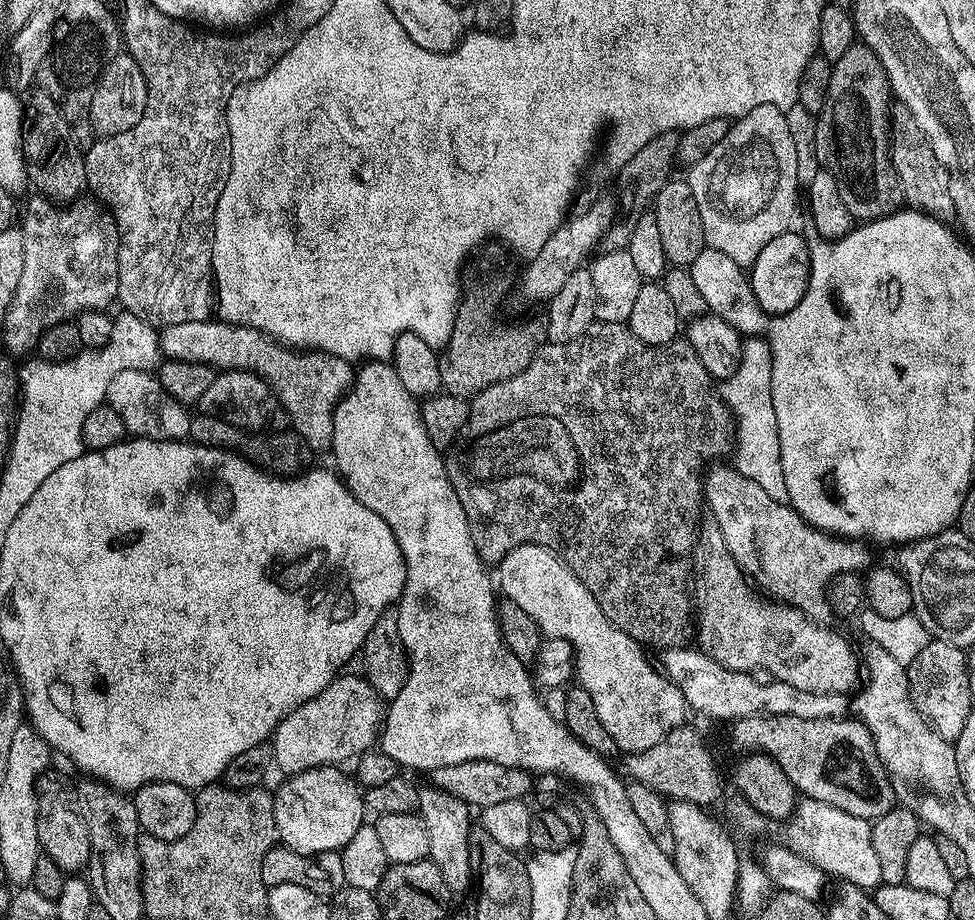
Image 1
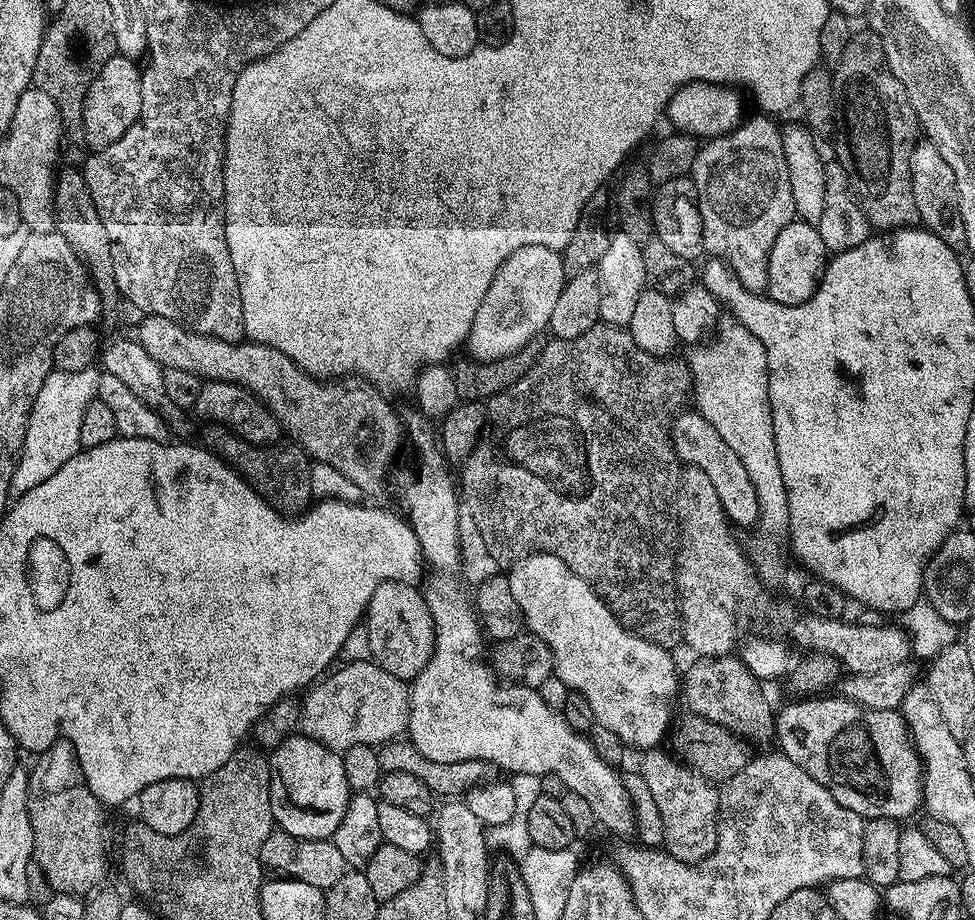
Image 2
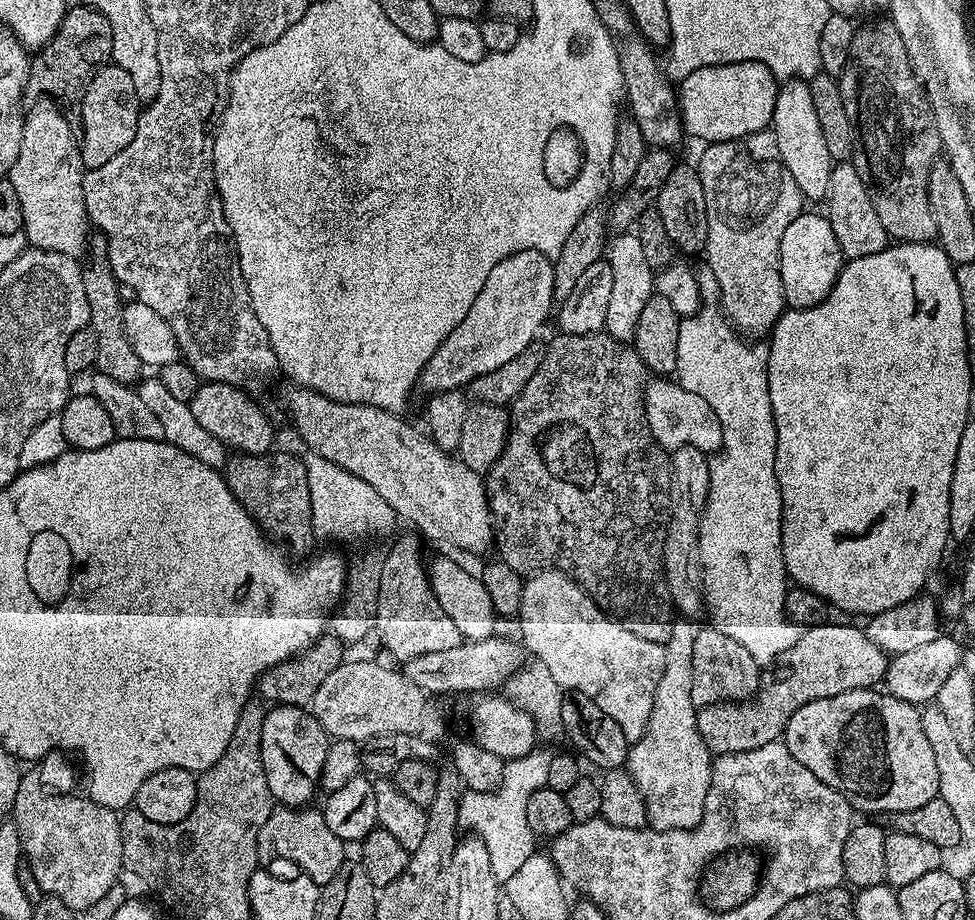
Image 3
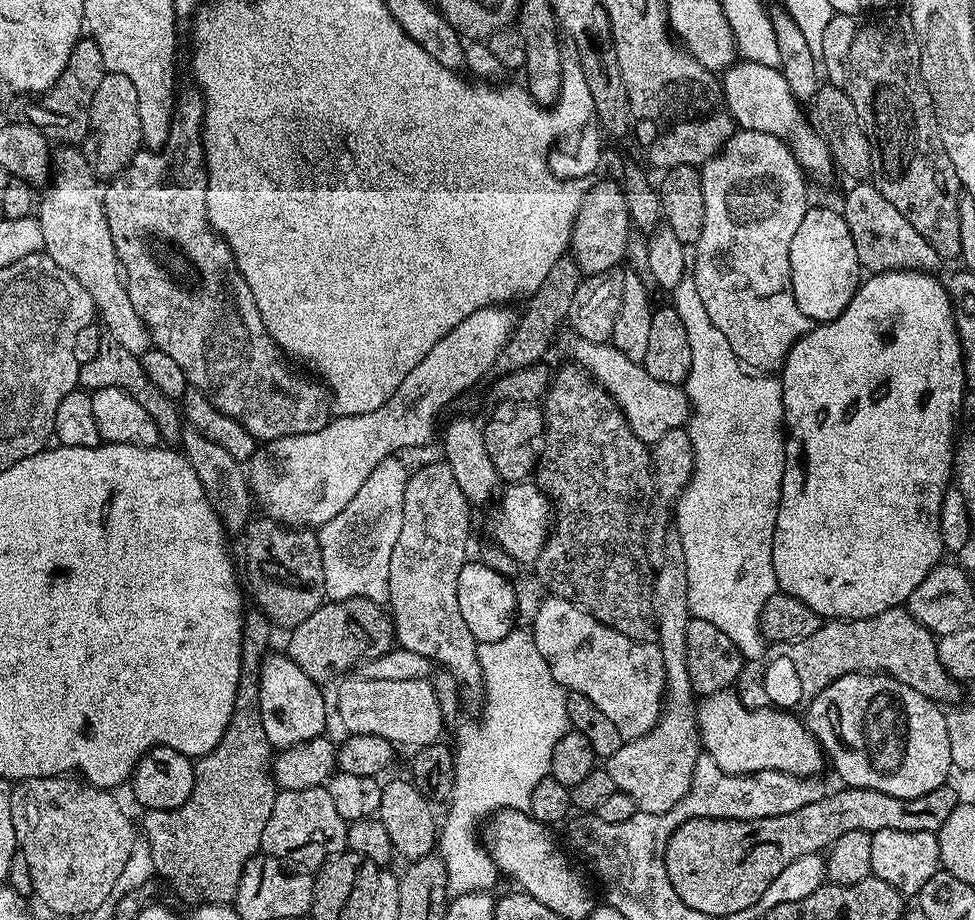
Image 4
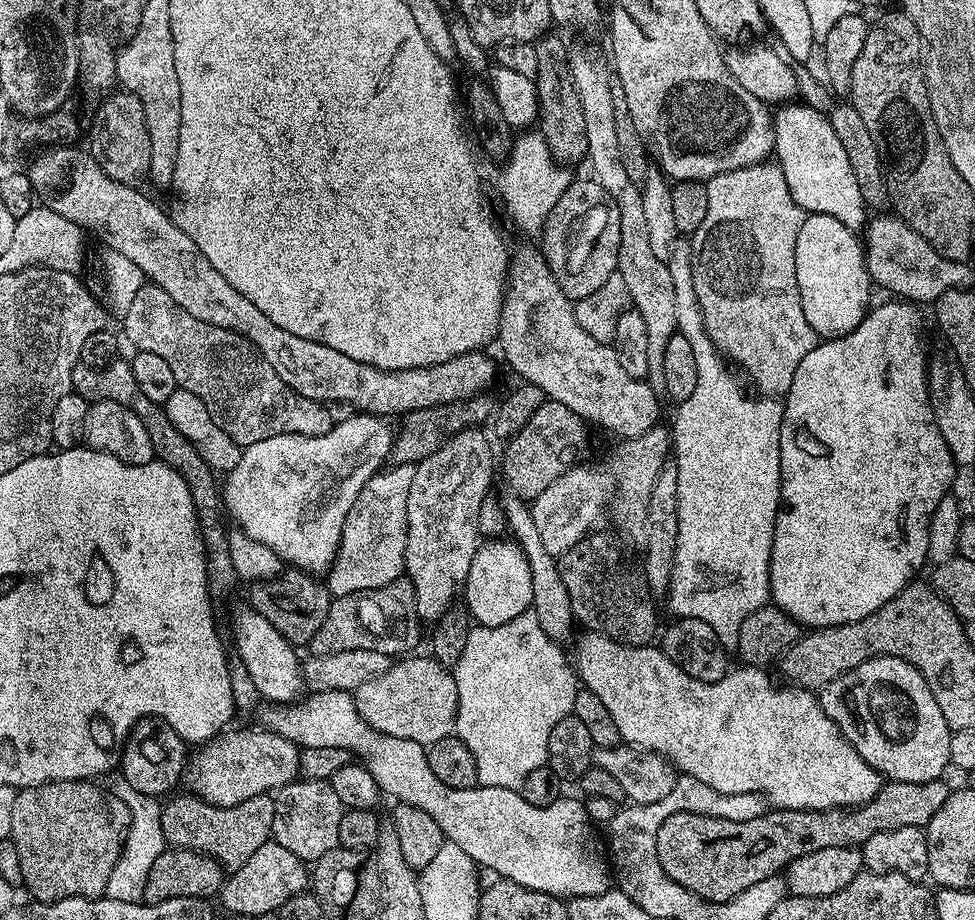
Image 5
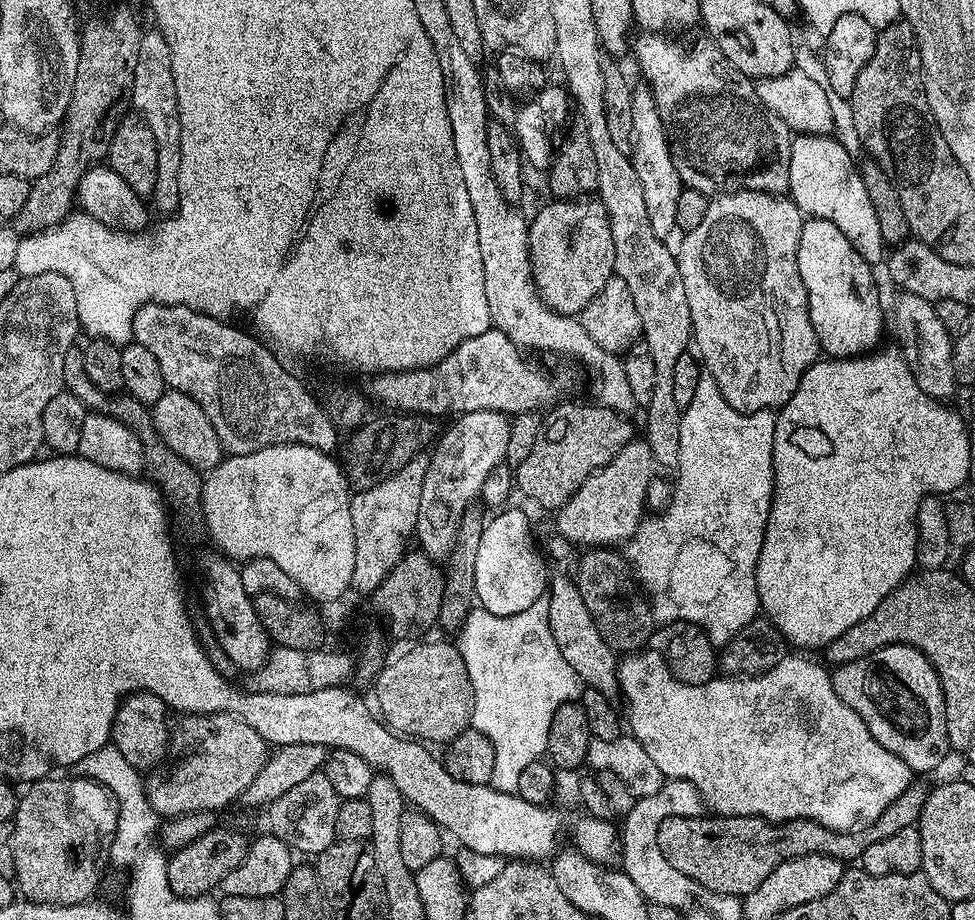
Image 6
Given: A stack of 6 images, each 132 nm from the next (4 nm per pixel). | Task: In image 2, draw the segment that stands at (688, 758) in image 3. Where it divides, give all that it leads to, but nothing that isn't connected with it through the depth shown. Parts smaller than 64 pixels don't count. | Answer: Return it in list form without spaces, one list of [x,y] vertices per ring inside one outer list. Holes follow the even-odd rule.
[[[645,751],[638,771],[646,778],[646,786],[652,791],[654,803],[662,813],[663,847],[683,864],[699,864],[711,855],[718,842],[719,791],[690,768],[675,759],[670,760],[660,751]]]

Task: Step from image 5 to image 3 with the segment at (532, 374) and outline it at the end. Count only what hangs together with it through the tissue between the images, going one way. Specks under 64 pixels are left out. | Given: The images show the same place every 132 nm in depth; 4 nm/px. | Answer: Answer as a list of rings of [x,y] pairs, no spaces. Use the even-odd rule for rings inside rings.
[[[649,379],[644,389],[644,409],[654,438],[666,449],[694,446],[705,454],[716,454],[724,447],[722,422],[718,422],[718,414],[714,414],[710,402],[698,398],[698,394],[690,394],[675,379]]]

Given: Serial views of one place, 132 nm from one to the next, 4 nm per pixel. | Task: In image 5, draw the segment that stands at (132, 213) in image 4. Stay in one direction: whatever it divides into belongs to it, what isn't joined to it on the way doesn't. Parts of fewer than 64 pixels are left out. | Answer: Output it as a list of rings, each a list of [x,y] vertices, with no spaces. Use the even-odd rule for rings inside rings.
[[[141,283],[130,306],[122,313],[122,320],[124,336],[133,344],[133,349],[153,352],[165,360],[174,373],[177,385],[190,390],[190,394],[198,394],[206,410],[210,410],[214,422],[218,422],[218,426],[222,426],[222,430],[226,430],[226,434],[230,434],[241,449],[249,448],[254,442],[262,442],[262,438],[274,438],[274,434],[317,436],[326,434],[332,428],[334,417],[324,409],[327,407],[321,401],[302,398],[302,394],[290,390],[290,386],[278,378],[274,366],[262,358],[260,349],[246,337],[225,328],[210,326],[194,318],[194,314],[186,314],[186,310],[182,310],[182,306],[178,306],[178,302],[174,302],[174,298],[170,298],[170,294],[156,284]]]

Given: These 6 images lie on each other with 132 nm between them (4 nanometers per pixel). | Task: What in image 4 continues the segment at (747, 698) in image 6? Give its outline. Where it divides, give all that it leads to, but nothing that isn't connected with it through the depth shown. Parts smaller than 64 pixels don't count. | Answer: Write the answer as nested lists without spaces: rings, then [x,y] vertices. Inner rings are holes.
[[[548,594],[545,597],[536,608],[536,617],[532,620],[530,631],[542,658],[550,666],[550,674],[568,692],[577,692],[590,698],[590,702],[594,702],[594,706],[598,706],[598,710],[604,711],[610,722],[618,726],[618,734],[622,734],[624,741],[646,734],[659,722],[665,701],[665,678],[660,645],[626,638],[626,634],[618,634],[618,630],[598,622],[584,609],[562,599],[561,596]],[[732,690],[715,692],[697,703],[696,729],[700,731],[700,746],[707,756],[714,758],[714,762],[718,762],[722,770],[735,776],[750,776],[762,770],[778,770],[805,778],[816,778],[821,775],[819,772],[826,768],[824,749],[812,737],[811,730],[801,717],[799,720],[791,711],[777,710],[771,706],[753,708],[734,693]]]

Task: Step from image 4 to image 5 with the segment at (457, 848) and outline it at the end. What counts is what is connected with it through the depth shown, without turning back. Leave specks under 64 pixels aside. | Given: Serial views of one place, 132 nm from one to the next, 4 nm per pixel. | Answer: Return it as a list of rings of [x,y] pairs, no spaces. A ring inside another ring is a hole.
[[[529,610],[523,612],[518,618],[514,618],[510,622],[506,622],[502,626],[472,626],[468,629],[468,637],[466,638],[466,646],[462,652],[462,656],[458,658],[458,662],[454,667],[454,675],[456,677],[456,689],[458,690],[458,710],[456,711],[456,727],[455,735],[459,736],[462,742],[466,742],[466,746],[470,750],[470,754],[474,754],[474,762],[476,763],[476,779],[485,788],[515,788],[519,789],[520,783],[526,778],[526,774],[530,774],[530,770],[535,768],[543,768],[548,763],[547,743],[550,739],[550,732],[554,726],[561,722],[562,719],[572,715],[572,707],[574,706],[574,698],[578,691],[578,677],[576,669],[564,658],[563,652],[560,650],[561,645],[555,640],[551,640],[546,634],[546,630],[542,630],[542,626],[538,622],[536,613]]]

